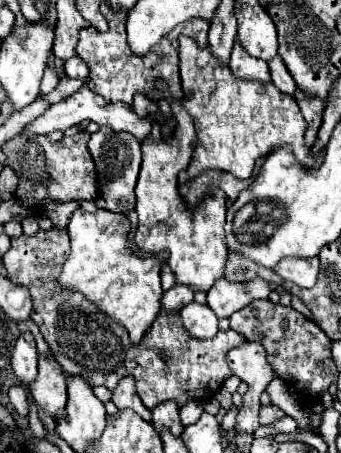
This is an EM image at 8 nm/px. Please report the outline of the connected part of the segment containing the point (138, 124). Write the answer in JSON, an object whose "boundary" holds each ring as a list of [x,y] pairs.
{"boundary":[[[83,85],[77,93],[73,93],[71,97],[51,105],[41,117],[37,117],[35,121],[31,121],[23,131],[27,133],[41,133],[47,135],[51,131],[65,131],[71,125],[77,125],[81,121],[95,121],[97,125],[109,125],[115,131],[127,131],[131,135],[135,135],[139,141],[143,141],[149,133],[151,133],[151,123],[143,117],[139,117],[131,105],[123,105],[123,103],[107,103],[103,101],[103,97],[99,97],[97,93],[91,93],[91,89],[87,85]]]}

